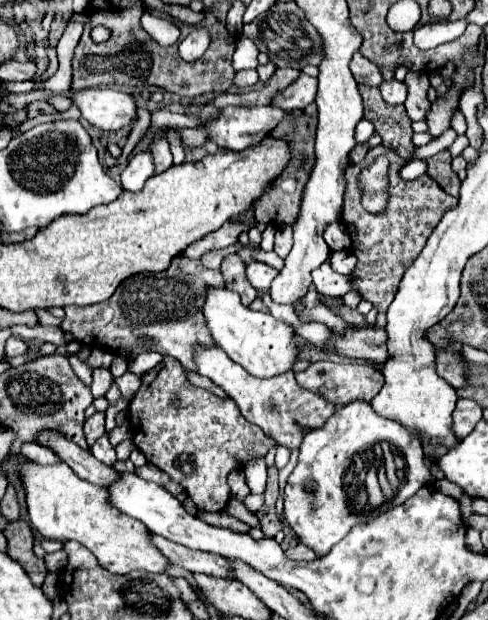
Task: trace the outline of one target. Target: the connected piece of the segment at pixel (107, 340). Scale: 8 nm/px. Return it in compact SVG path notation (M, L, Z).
M179 254L177 258L173 258L171 266L163 272L157 274L135 274L131 278L127 278L125 282L121 282L115 290L115 294L95 306L65 306L65 318L61 322L61 328L69 334L73 334L73 338L85 346L109 346L109 350L113 350L115 354L133 360L137 354L145 352L145 348L139 346L139 340L145 338L147 340L147 350L153 352L161 352L167 356L173 356L181 362L181 366L187 372L197 372L195 366L195 350L197 346L205 346L205 348L213 348L213 336L209 334L209 328L205 326L205 318L201 314L201 306L205 302L205 286L225 286L223 276L219 270L209 270L205 268L199 260L189 260L183 254Z

